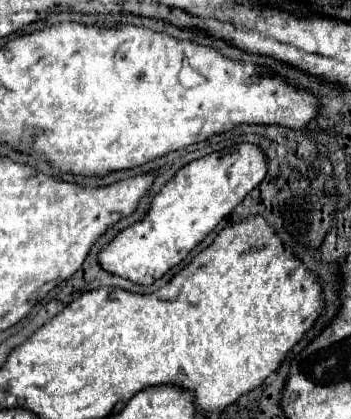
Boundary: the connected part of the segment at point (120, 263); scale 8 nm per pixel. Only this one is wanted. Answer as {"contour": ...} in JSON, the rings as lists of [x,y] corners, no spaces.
{"contour":[[[249,143],[187,163],[153,197],[143,219],[119,231],[113,241],[99,251],[99,267],[111,275],[129,279],[135,285],[151,285],[155,279],[161,279],[169,269],[179,265],[191,249],[263,181],[265,173],[265,155]]]}

